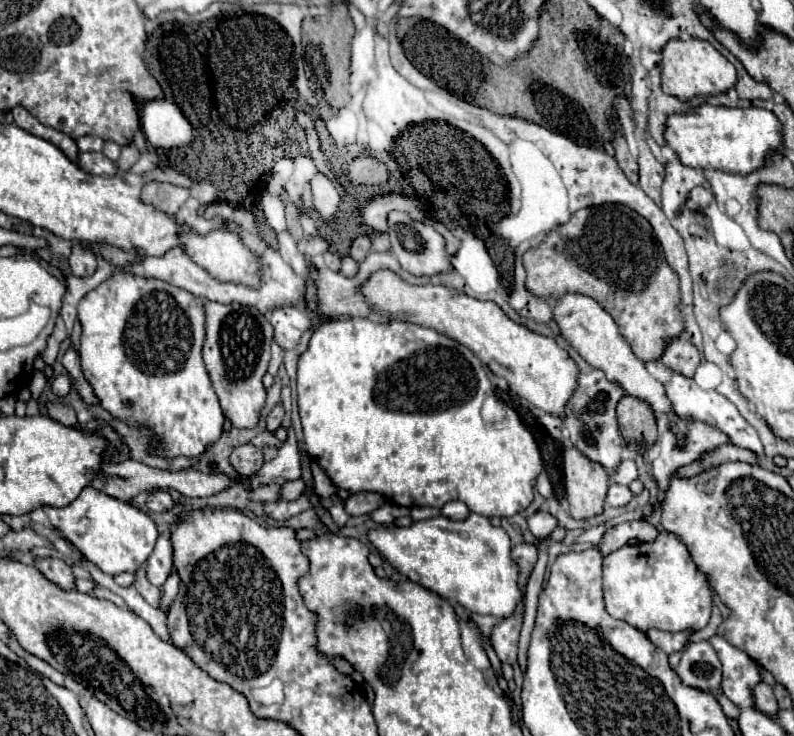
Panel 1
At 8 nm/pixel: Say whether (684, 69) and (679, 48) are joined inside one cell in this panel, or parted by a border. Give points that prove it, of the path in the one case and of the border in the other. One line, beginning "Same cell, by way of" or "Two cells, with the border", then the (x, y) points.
Same cell, by way of (686, 62)

